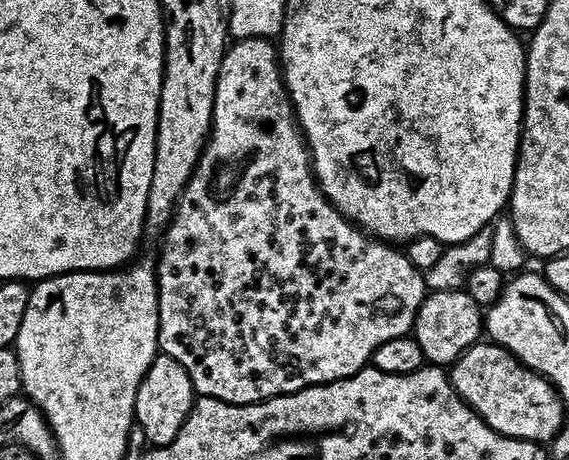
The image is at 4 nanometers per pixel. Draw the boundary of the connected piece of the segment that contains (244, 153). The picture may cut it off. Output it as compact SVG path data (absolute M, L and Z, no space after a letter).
M241 38L226 49L215 84L213 128L209 132L209 140L197 161L195 172L177 199L177 209L164 229L163 237L161 255L155 258L159 296L157 344L160 353L183 364L194 391L200 397L229 402L232 406L250 406L252 402L265 402L280 394L294 394L296 390L308 386L323 386L338 378L358 374L370 365L379 344L406 337L412 331L417 310L427 293L425 282L421 279L424 278L422 271L414 268L404 249L365 233L362 227L354 226L326 200L313 176L311 151L305 145L305 135L297 125L297 115L293 113L293 102L285 91L278 47L267 38Z

